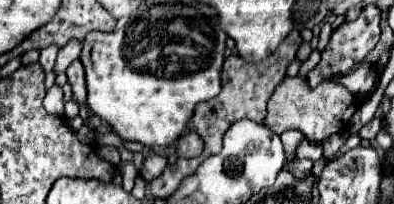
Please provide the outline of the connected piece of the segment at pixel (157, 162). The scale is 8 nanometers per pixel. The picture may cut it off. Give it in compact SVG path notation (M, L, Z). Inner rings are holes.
M150 155L150 157L146 157L146 159L144 159L144 163L142 163L140 177L144 177L144 181L156 179L156 177L164 171L164 167L166 167L166 165L168 165L166 157L162 157L162 155Z

